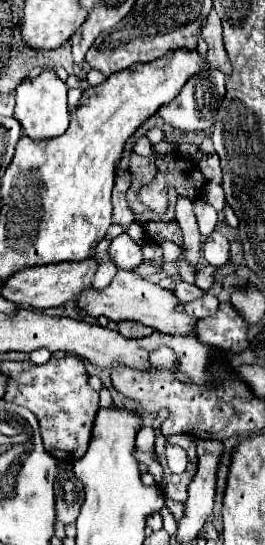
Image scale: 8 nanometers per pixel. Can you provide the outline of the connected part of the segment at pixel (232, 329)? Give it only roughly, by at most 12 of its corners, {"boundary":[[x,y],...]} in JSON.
{"boundary":[[229,302],[197,320],[197,338],[231,352],[249,344],[245,320]]}

